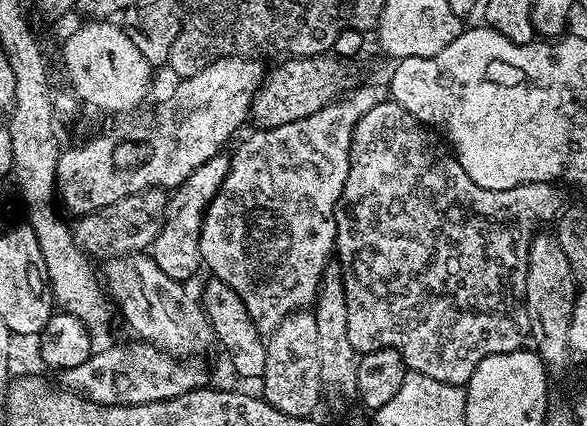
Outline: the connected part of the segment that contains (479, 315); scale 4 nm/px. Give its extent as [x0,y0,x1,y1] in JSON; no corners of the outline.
[336,99,566,385]

